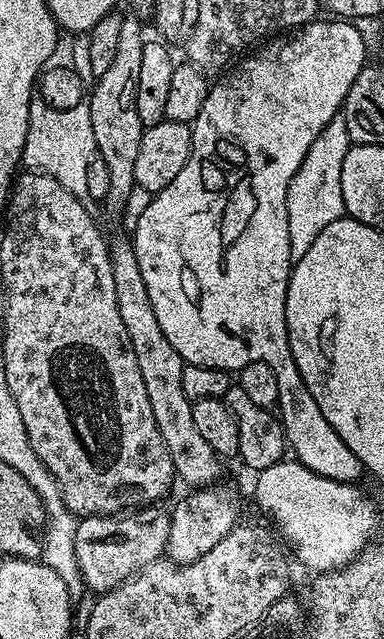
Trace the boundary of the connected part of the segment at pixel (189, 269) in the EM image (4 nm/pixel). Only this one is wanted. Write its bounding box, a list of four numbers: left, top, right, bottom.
[131,17,367,484]

